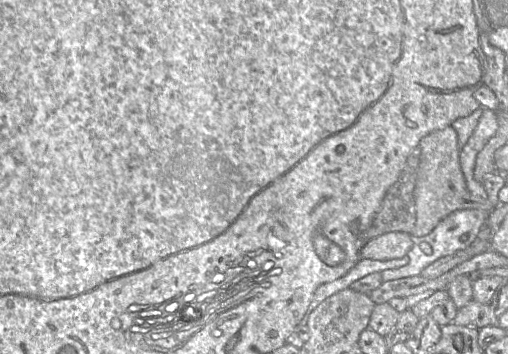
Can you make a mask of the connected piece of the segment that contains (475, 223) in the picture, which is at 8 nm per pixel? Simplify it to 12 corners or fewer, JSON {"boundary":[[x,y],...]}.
{"boundary":[[457,210],[422,237],[411,235],[408,264],[383,282],[421,275],[473,243],[488,212]]}

